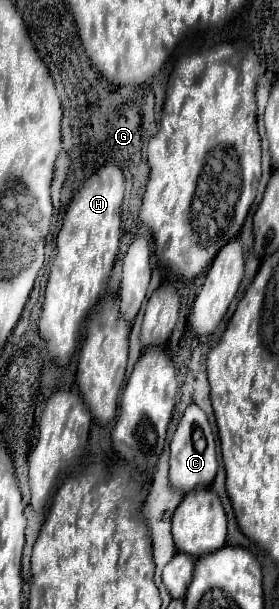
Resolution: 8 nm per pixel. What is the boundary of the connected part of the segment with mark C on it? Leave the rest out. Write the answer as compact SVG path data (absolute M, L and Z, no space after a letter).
M190 404L184 416L180 418L170 442L170 484L172 488L180 488L184 492L190 492L198 486L206 488L212 484L216 470L218 470L218 460L216 460L216 442L212 428L208 424L206 414L196 404Z

